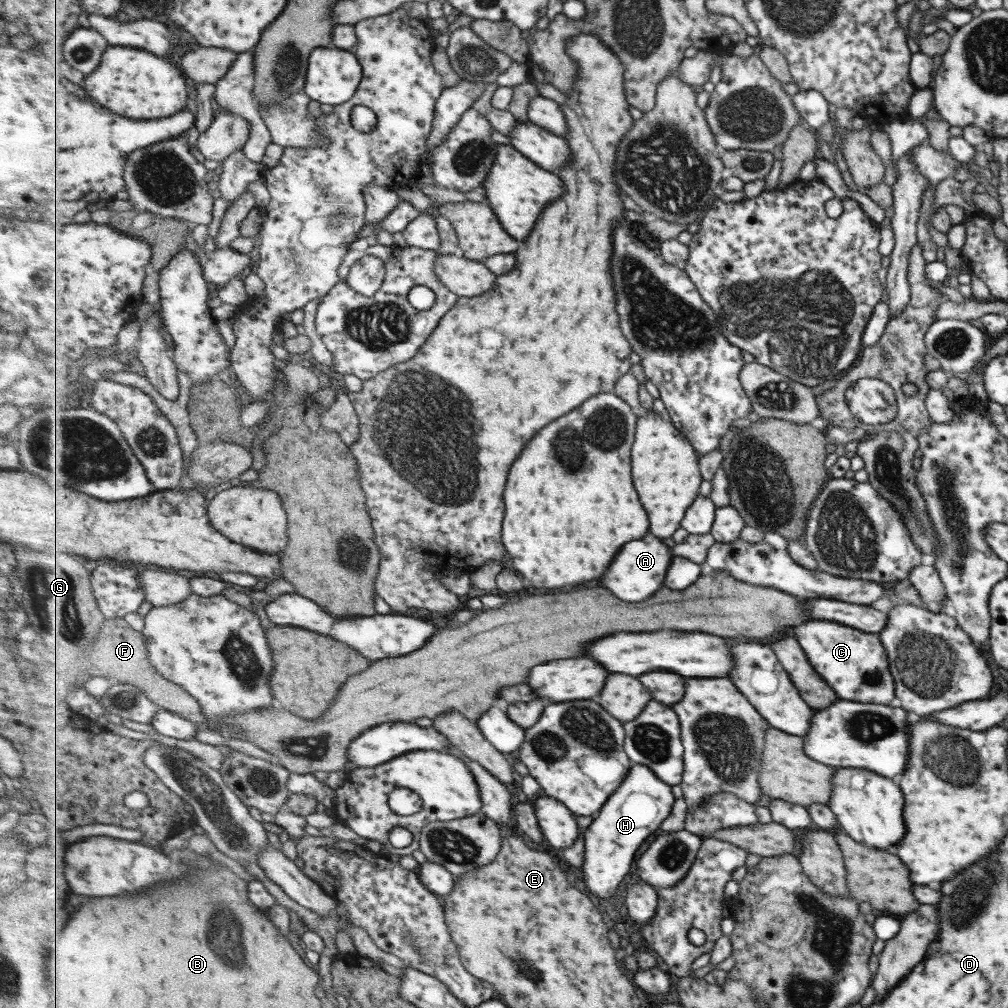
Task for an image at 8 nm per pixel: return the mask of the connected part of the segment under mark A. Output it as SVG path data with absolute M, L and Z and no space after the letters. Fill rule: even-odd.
M649 534L641 540L629 542L625 548L621 548L621 556L617 556L617 560L613 560L613 568L609 568L609 572L605 572L605 576L601 578L601 584L607 586L617 598L621 598L625 602L641 602L641 600L653 596L663 586L667 570L669 570L669 566L672 566L674 559L671 548L667 544L663 544L659 538Z

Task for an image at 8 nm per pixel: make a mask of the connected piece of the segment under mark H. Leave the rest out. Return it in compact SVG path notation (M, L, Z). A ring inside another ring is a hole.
M633 763L622 786L613 793L586 829L585 864L578 873L584 891L605 900L613 898L625 876L631 872L643 842L651 838L651 834L671 816L675 800L677 798L671 785L661 780L652 768Z

